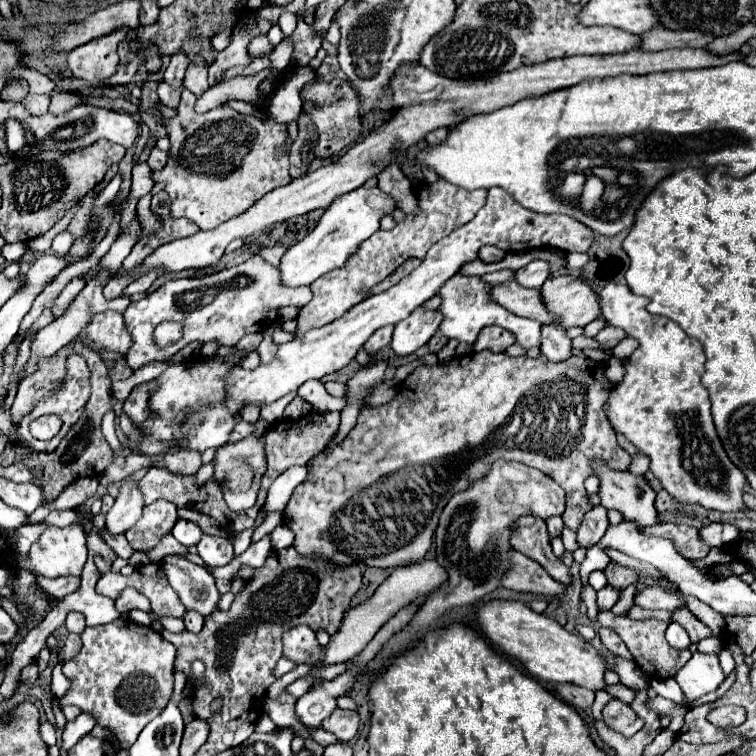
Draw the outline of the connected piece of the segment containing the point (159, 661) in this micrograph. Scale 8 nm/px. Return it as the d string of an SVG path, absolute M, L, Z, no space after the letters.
M114 620L104 626L86 628L80 638L80 652L62 666L64 674L72 680L72 688L60 699L59 707L62 709L67 704L72 704L80 706L82 712L90 712L100 726L106 726L116 736L120 747L128 750L142 732L142 728L158 716L158 696L162 690L158 684L168 684L168 680L174 680L174 648L150 626L140 626L132 620Z

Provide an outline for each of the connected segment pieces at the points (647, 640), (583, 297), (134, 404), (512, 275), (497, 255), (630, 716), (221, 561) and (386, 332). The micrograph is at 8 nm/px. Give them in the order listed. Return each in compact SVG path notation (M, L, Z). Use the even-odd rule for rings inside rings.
M603 611L598 614L598 623L600 626L608 626L612 628L614 632L620 634L620 638L626 642L628 650L634 654L634 658L640 662L642 658L648 660L652 664L652 670L658 678L670 678L674 676L692 656L692 652L680 652L676 648L672 648L666 638L664 638L664 632L668 628L666 622L662 620L632 620L628 616L615 615L611 611Z
M548 278L542 286L542 296L546 308L562 318L564 328L586 326L602 314L594 288L588 286L582 278Z
M156 380L138 384L138 386L132 390L132 394L128 396L128 400L124 402L124 410L128 412L128 416L130 416L132 422L142 422L144 418L150 416L150 412L148 412L148 410L150 410L150 404L148 404L148 400L150 400L150 396L152 396L156 384L158 384Z
M498 270L498 272L492 272L492 274L484 274L482 278L490 284L504 284L504 282L516 280L516 272L514 270Z
M484 246L484 248L480 248L480 260L482 262L498 262L504 256L506 256L506 252L496 248L496 246Z
M620 700L608 702L606 708L602 710L602 716L604 716L604 724L608 724L612 730L616 730L624 736L636 734L644 724L644 720L638 718L634 714L634 710L628 704L620 702Z
M204 534L198 544L198 554L208 566L226 566L234 560L234 546L228 538L216 538Z
M390 324L390 326L382 326L382 328L378 328L378 330L366 340L364 350L366 350L370 356L376 354L380 348L384 348L386 344L390 344L390 340L392 340L392 330L394 330L392 324Z

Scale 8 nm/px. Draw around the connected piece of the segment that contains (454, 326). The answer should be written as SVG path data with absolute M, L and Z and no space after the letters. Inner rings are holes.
M456 274L452 276L442 288L440 288L440 296L442 296L442 306L440 310L444 312L444 320L440 324L440 332L448 338L454 338L458 342L466 342L466 344L474 344L478 334L484 326L502 326L510 332L514 332L516 342L524 348L532 348L541 345L541 325L532 320L532 318L520 318L512 312L508 312L506 308L502 308L498 302L492 300L490 296L490 284L486 284L480 276L462 276Z

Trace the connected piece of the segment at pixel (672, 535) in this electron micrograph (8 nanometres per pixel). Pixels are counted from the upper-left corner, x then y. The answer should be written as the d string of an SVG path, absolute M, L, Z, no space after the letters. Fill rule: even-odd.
M656 524L650 528L644 528L644 532L648 532L650 536L672 540L678 554L682 554L688 560L702 560L710 552L708 544L700 540L698 530L686 524Z

